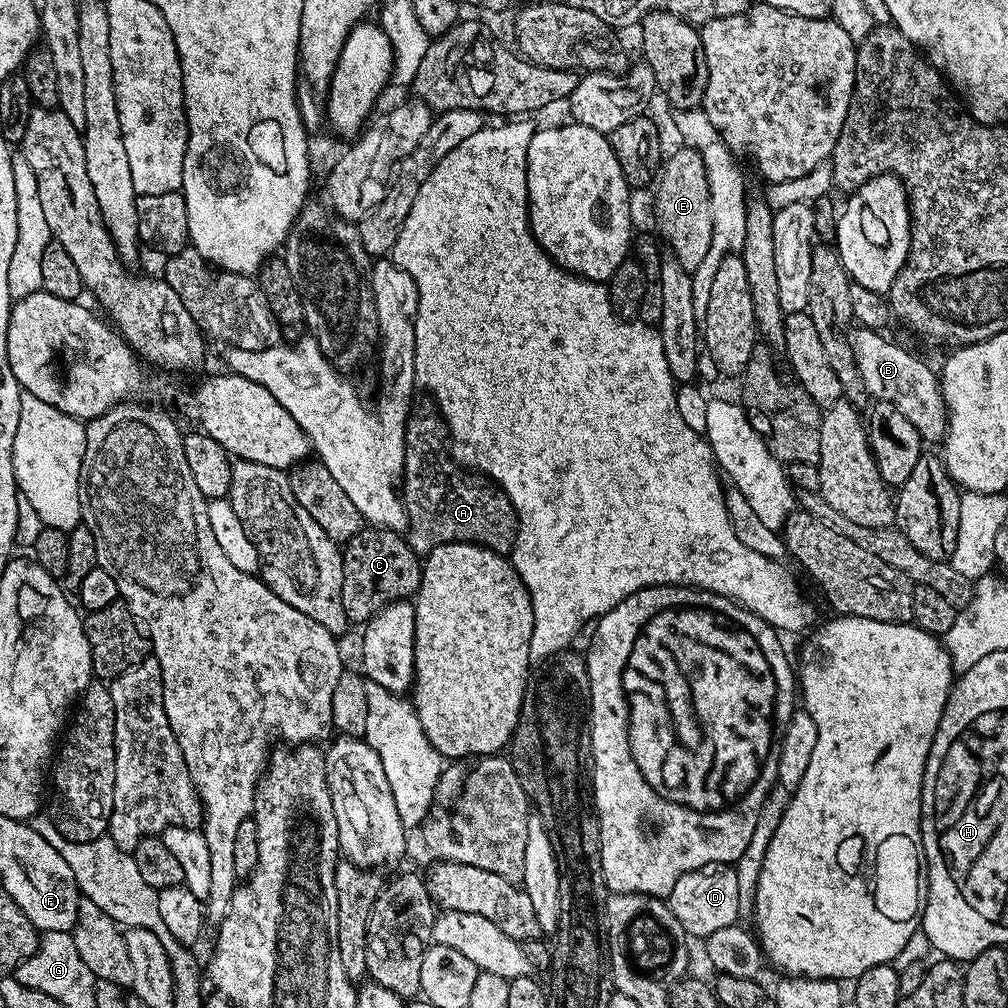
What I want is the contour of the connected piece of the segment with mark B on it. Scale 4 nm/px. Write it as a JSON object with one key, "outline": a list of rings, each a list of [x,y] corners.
{"outline":[[[853,327],[850,332],[852,357],[856,360],[858,374],[873,401],[885,400],[894,405],[920,432],[925,441],[941,435],[946,428],[944,394],[940,390],[937,373],[924,360],[907,352],[900,344],[887,340],[879,331]]]}

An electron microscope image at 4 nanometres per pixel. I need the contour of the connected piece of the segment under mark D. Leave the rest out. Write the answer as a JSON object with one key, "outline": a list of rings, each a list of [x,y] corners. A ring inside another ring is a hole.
{"outline":[[[713,864],[682,874],[682,878],[674,882],[674,890],[670,890],[666,903],[674,918],[678,918],[682,930],[692,938],[707,938],[714,934],[714,930],[723,930],[725,926],[737,923],[742,913],[738,902],[738,874],[735,867]]]}

